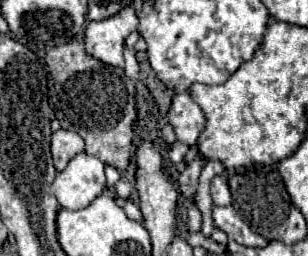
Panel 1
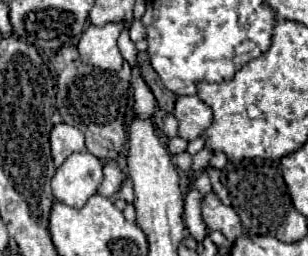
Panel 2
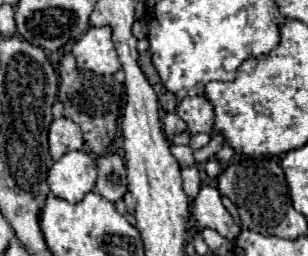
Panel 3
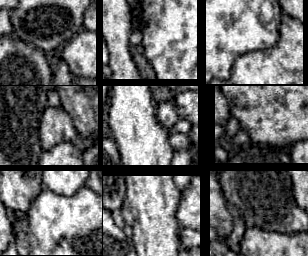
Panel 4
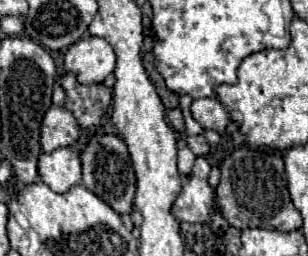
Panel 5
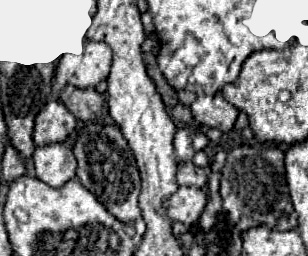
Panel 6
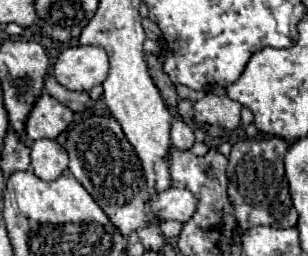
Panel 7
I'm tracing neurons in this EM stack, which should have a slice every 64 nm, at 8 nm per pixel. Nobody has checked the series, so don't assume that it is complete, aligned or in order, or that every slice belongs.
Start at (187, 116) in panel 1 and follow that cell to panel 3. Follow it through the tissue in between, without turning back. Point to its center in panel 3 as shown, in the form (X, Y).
(198, 114)

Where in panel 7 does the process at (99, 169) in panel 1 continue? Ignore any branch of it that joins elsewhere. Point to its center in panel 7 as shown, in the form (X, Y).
(49, 159)

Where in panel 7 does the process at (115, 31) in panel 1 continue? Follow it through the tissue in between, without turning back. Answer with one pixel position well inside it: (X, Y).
(79, 68)

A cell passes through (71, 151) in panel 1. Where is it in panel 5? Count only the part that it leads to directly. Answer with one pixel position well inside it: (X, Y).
(59, 129)

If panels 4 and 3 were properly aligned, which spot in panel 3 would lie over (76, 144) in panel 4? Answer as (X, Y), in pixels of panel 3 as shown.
(82, 150)

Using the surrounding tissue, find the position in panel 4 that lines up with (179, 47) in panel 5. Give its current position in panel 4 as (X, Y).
(170, 40)

